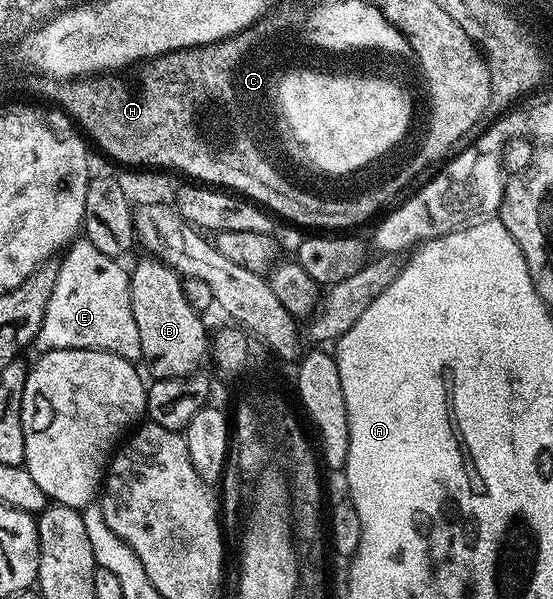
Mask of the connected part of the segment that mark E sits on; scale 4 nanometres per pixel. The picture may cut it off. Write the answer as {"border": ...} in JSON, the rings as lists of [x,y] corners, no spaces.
{"border":[[[85,238],[74,241],[62,253],[57,270],[57,282],[53,282],[53,294],[49,294],[45,306],[45,318],[41,318],[41,330],[37,330],[34,347],[40,353],[66,348],[96,348],[102,352],[112,352],[132,362],[143,355],[141,334],[137,334],[137,322],[131,309],[131,277],[128,269],[122,268],[113,256],[101,254],[93,242]]]}

